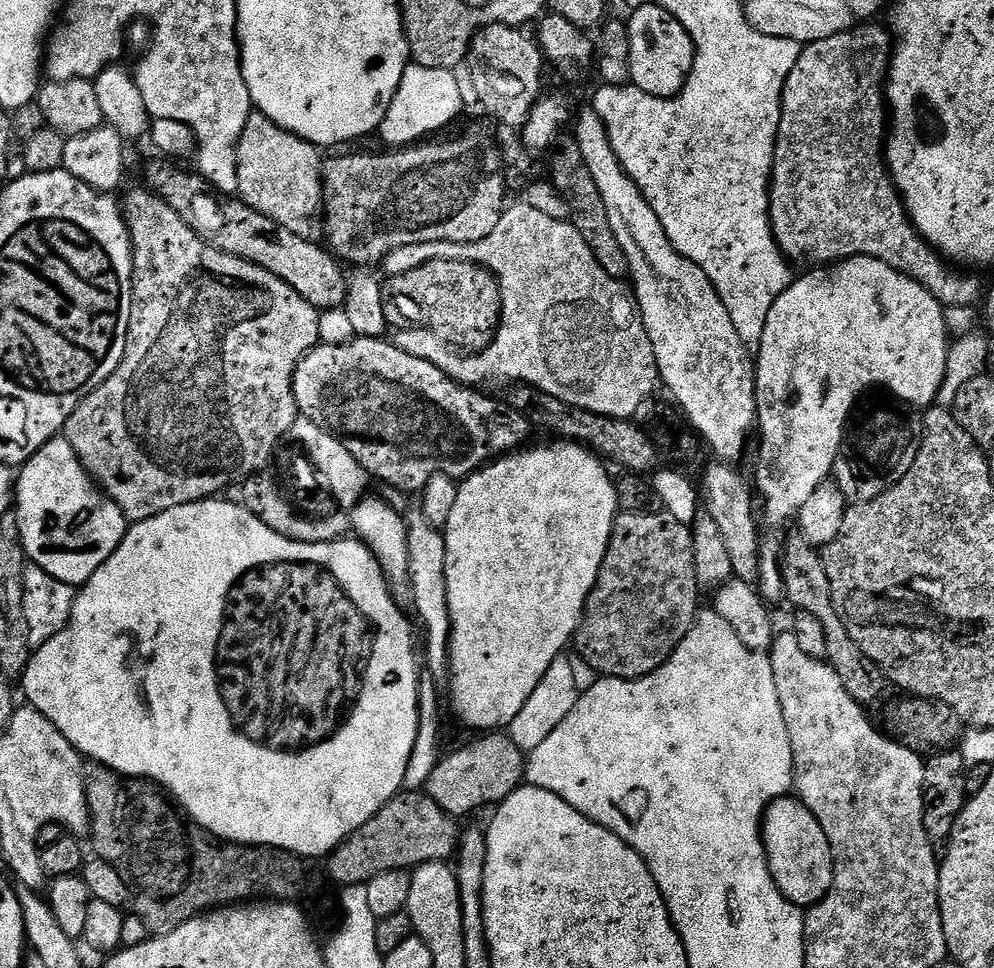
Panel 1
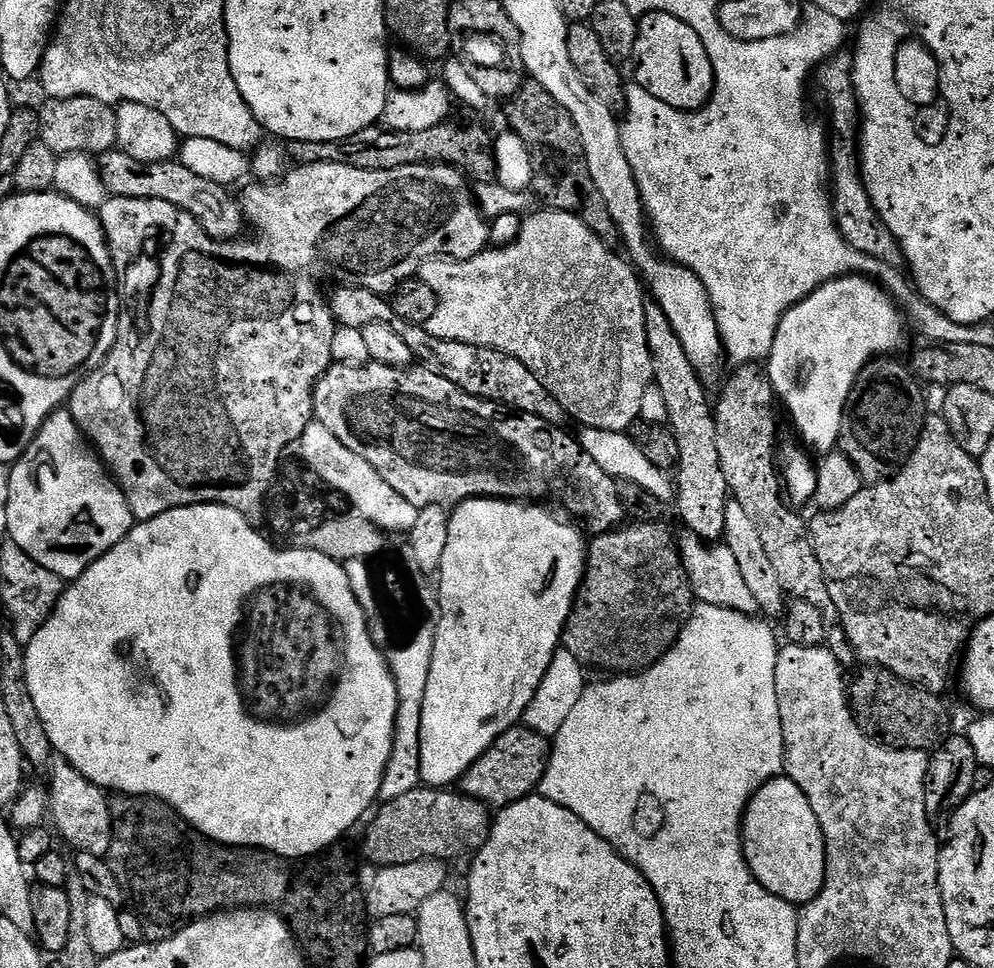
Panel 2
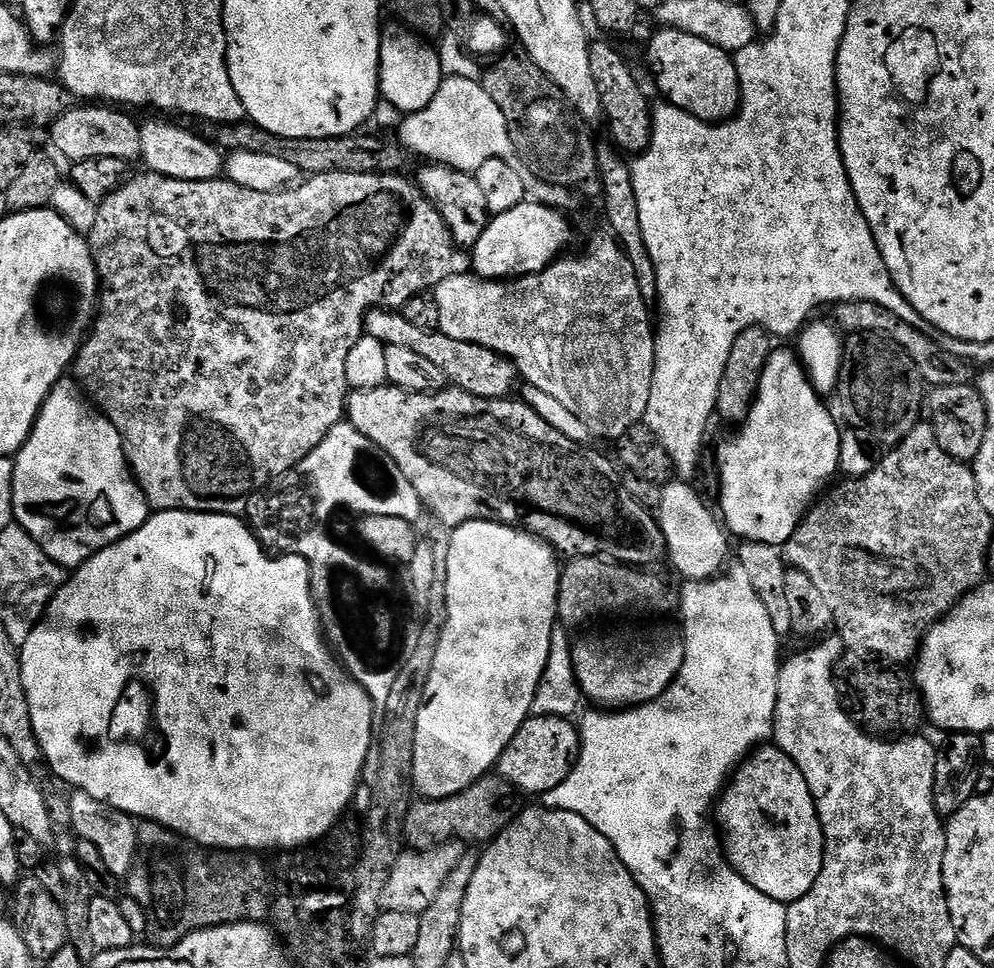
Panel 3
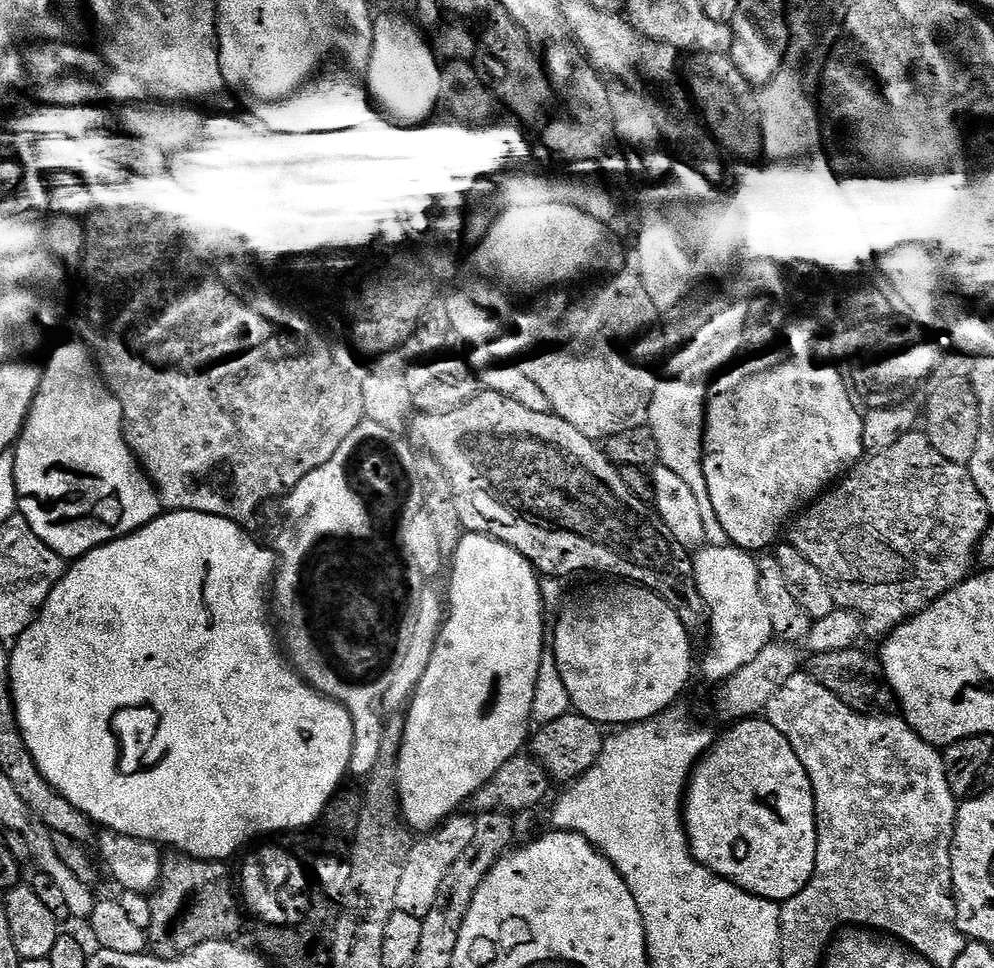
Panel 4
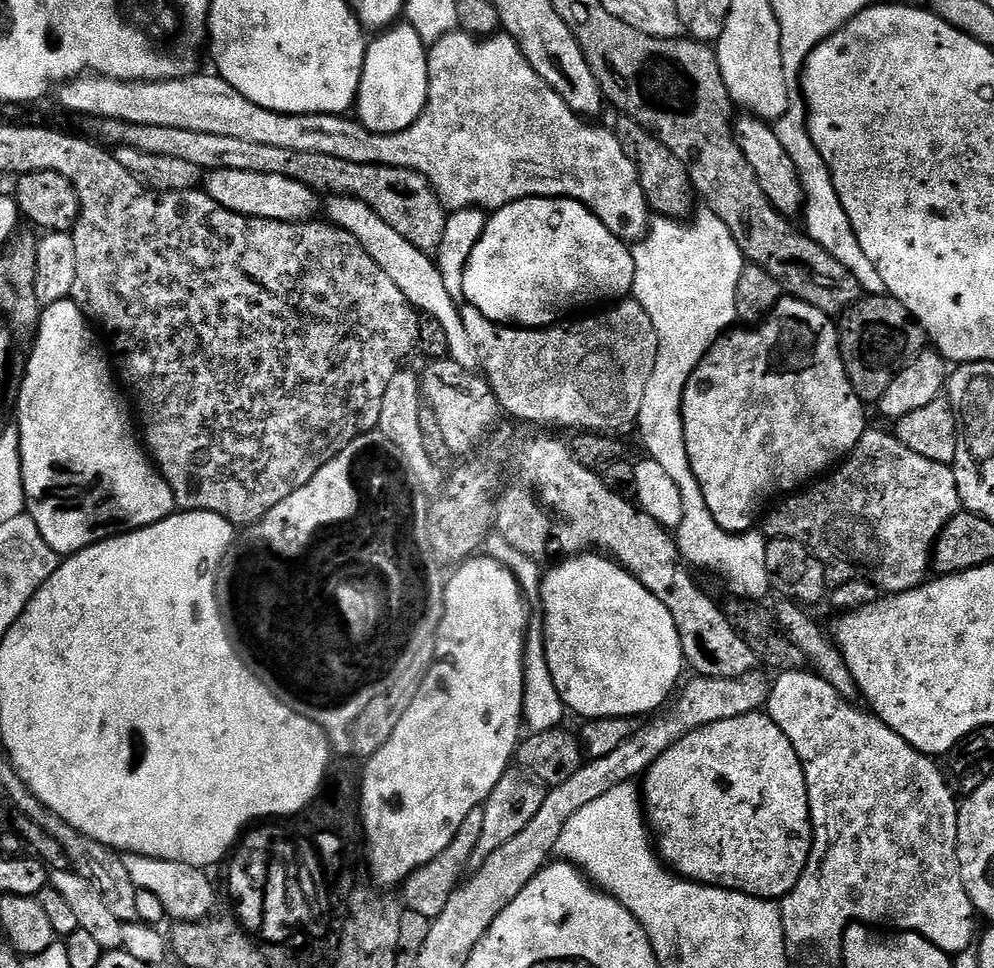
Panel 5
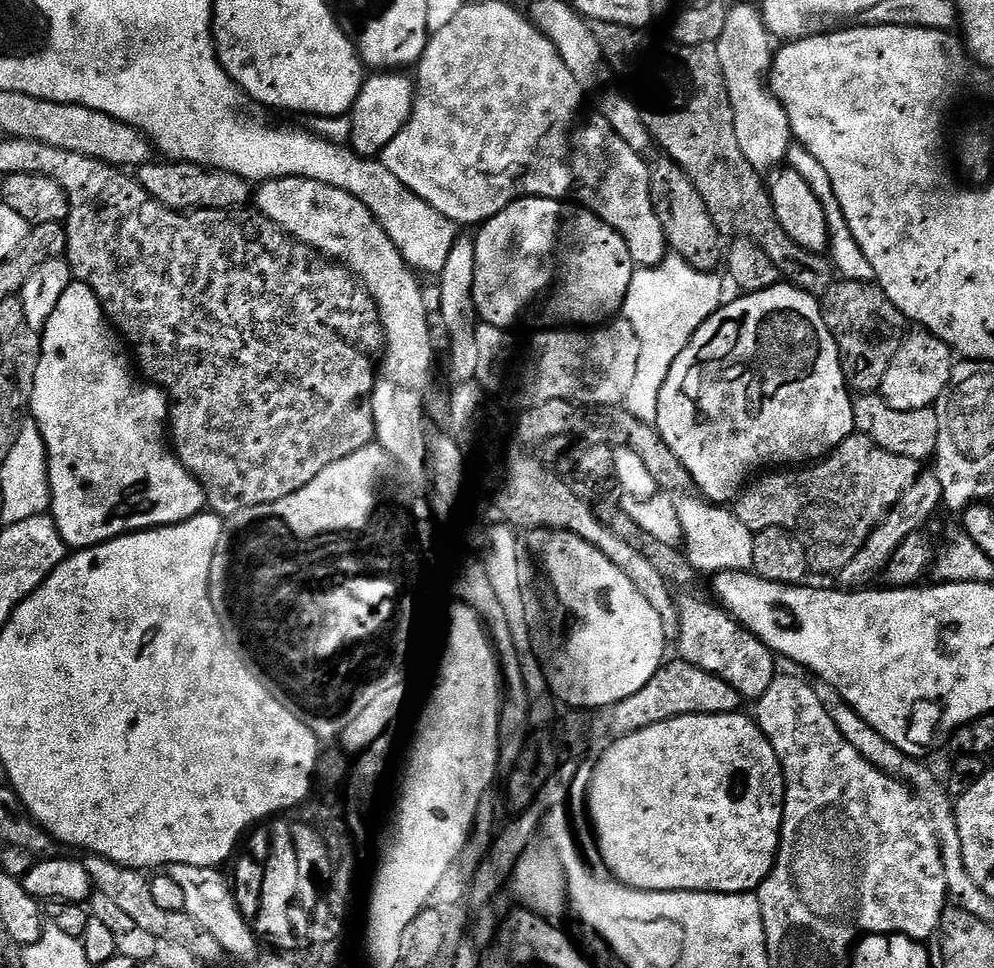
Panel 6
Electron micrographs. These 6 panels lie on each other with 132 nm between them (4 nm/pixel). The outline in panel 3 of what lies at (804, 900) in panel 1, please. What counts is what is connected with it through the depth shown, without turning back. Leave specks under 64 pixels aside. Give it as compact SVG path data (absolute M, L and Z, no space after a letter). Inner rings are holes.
M761 746L751 753L732 773L730 783L723 789L714 808L715 819L720 819L718 832L722 837L722 851L728 867L737 872L754 890L762 890L766 898L785 906L800 900L818 882L824 861L824 831L802 770L781 748Z

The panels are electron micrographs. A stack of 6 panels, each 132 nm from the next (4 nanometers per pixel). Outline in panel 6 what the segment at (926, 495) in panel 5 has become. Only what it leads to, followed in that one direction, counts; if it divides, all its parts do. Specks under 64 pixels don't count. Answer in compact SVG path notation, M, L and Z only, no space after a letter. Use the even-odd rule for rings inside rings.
M853 434L823 460L811 466L772 471L764 474L769 476L761 475L745 487L742 495L735 501L734 514L753 534L763 534L771 528L787 528L790 532L803 534L814 545L815 567L820 567L824 572L838 574L846 565L854 562L854 558L866 546L873 532L884 523L889 512L900 503L900 499L920 477L922 468L914 458L902 458L878 446L878 442L868 436Z

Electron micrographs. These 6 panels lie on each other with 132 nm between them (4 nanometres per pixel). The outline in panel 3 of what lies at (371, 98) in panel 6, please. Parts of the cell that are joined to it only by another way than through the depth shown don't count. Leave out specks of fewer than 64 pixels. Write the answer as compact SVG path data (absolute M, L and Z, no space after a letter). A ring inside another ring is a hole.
M385 27L380 41L380 95L389 104L393 104L402 114L420 112L430 106L431 100L438 93L440 81L445 78L440 65L440 54L431 43L425 42L419 35L413 34L407 27Z

